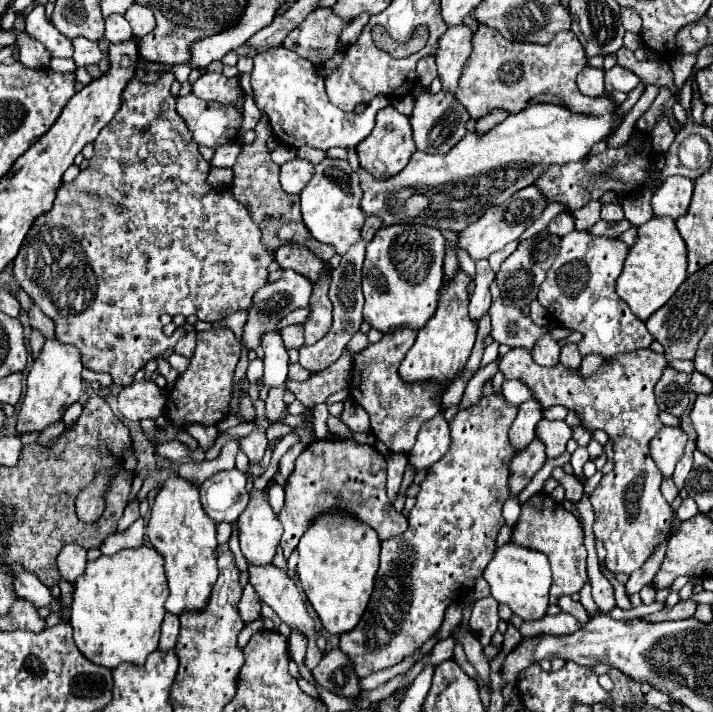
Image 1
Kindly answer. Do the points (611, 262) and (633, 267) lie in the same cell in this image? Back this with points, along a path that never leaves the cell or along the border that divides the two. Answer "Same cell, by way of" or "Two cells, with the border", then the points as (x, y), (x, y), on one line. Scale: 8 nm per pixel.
Two cells, with the border (631, 247), (630, 253), (624, 262), (623, 270), (616, 282), (616, 294), (628, 304), (630, 310), (642, 322), (646, 323)

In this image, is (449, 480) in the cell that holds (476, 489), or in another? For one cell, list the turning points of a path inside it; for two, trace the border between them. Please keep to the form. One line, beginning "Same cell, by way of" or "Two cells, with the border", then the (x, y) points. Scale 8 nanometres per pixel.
Same cell, by way of (474, 487), (469, 473)

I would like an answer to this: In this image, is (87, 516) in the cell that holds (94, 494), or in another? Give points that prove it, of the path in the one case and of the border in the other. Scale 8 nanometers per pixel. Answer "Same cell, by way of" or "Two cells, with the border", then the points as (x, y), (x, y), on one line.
Same cell, by way of (92, 505)

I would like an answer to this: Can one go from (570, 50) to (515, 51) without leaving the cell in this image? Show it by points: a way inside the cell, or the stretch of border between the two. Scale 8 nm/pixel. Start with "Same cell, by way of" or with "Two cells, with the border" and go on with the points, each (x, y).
Same cell, by way of (543, 55)

